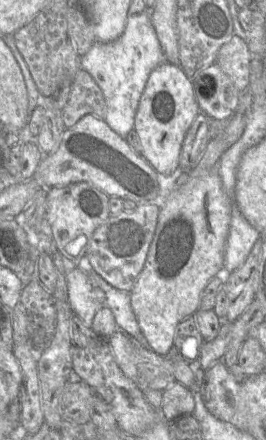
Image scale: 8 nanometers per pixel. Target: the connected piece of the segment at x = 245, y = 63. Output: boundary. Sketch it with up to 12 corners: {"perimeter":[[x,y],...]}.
{"perimeter":[[234,34],[215,63],[237,91],[248,89],[248,44]]}

